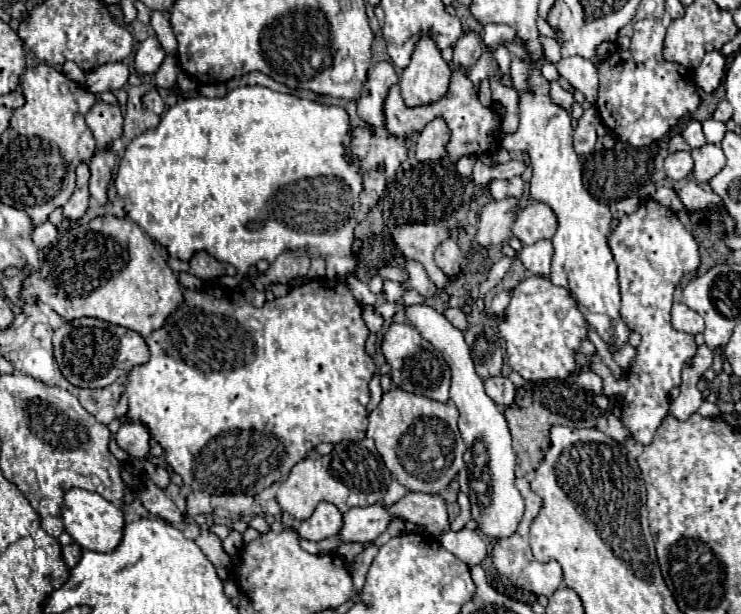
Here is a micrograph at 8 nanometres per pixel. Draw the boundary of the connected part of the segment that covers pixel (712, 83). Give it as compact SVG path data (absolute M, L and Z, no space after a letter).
M719 50L707 52L703 58L701 66L695 72L695 82L705 90L705 92L715 92L725 76L725 56Z

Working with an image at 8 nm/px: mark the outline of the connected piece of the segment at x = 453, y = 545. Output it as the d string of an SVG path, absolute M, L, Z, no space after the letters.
M463 528L459 532L451 532L451 530L443 532L439 542L445 550L455 554L469 568L473 568L475 564L479 564L487 556L485 542L479 538L479 534L475 530L469 530L469 528Z

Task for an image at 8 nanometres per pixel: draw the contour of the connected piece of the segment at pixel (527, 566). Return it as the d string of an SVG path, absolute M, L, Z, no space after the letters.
M517 478L515 480L515 486L517 490L521 492L523 500L525 500L525 514L523 514L523 520L517 528L517 532L509 538L497 538L495 540L495 548L491 552L491 558L493 558L493 566L497 568L497 572L505 578L509 578L509 582L517 588L523 588L527 592L533 592L537 596L551 596L561 584L563 584L563 570L559 566L559 562L551 560L551 562L537 562L531 554L531 548L529 548L529 526L531 522L535 520L535 516L539 514L541 506L543 506L543 500L529 488L529 482L525 478Z

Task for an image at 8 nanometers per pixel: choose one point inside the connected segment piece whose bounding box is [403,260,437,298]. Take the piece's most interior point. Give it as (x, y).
(418, 280)

